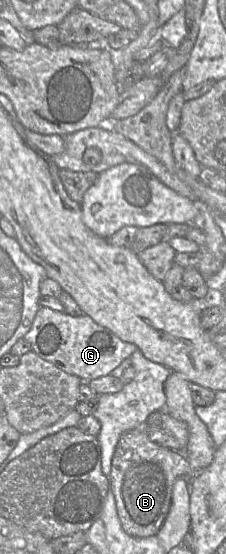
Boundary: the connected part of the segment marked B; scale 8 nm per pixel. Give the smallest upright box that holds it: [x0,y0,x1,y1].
[109,425,196,538]

